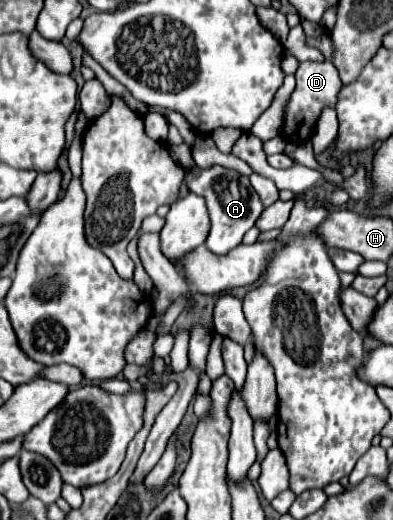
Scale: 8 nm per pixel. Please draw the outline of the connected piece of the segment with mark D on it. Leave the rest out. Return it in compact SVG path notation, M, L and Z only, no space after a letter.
M304 61L304 63L300 63L300 67L296 71L296 89L290 97L288 107L286 107L286 119L288 121L282 129L282 137L290 143L300 143L300 141L308 139L312 129L314 129L314 123L320 117L320 111L326 105L330 105L330 107L336 105L336 95L338 95L340 87L342 87L342 83L340 83L338 71L330 61Z

